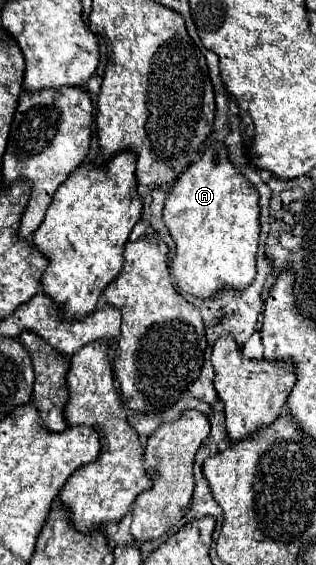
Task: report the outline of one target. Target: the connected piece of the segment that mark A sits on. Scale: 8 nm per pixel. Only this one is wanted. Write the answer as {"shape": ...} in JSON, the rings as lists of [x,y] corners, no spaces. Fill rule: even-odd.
{"shape":[[[221,144],[205,148],[203,156],[193,162],[181,178],[173,184],[165,198],[163,222],[175,242],[175,256],[171,258],[171,278],[187,294],[209,300],[221,290],[245,290],[255,278],[255,258],[259,242],[259,194],[249,182],[233,168],[227,158],[227,150]]]}

